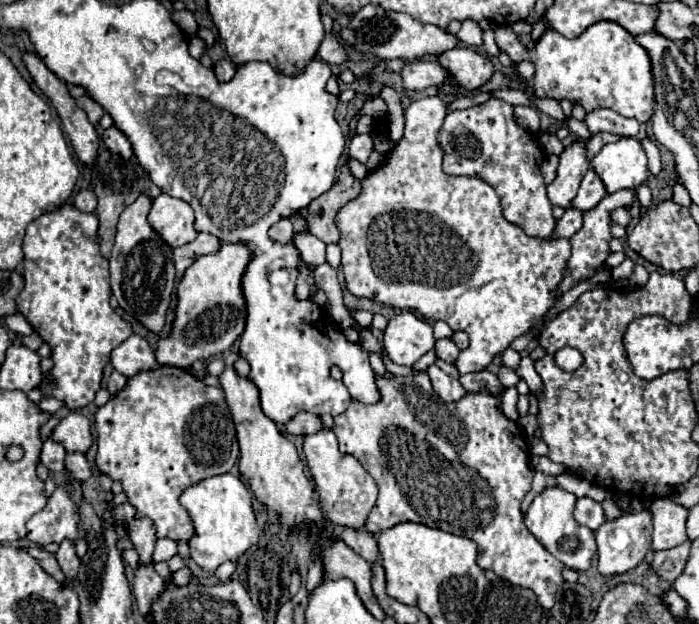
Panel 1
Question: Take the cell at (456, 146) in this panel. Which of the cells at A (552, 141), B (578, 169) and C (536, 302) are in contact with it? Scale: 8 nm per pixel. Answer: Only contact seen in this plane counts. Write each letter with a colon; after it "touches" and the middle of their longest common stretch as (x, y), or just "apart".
A: touches (540, 146)
B: touches (548, 196)
C: touches (486, 183)

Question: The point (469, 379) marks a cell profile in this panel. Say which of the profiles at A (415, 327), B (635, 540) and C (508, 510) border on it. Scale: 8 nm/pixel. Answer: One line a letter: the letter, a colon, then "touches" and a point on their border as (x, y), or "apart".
A: apart
B: apart
C: touches (484, 390)

